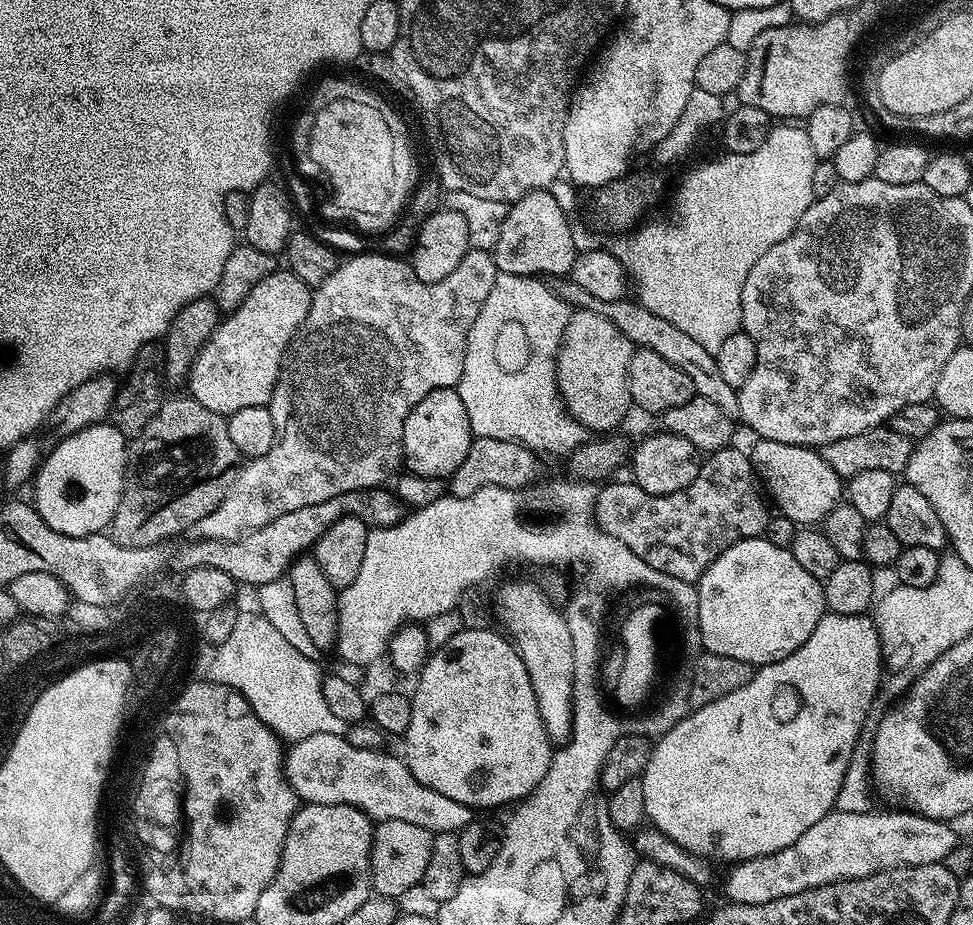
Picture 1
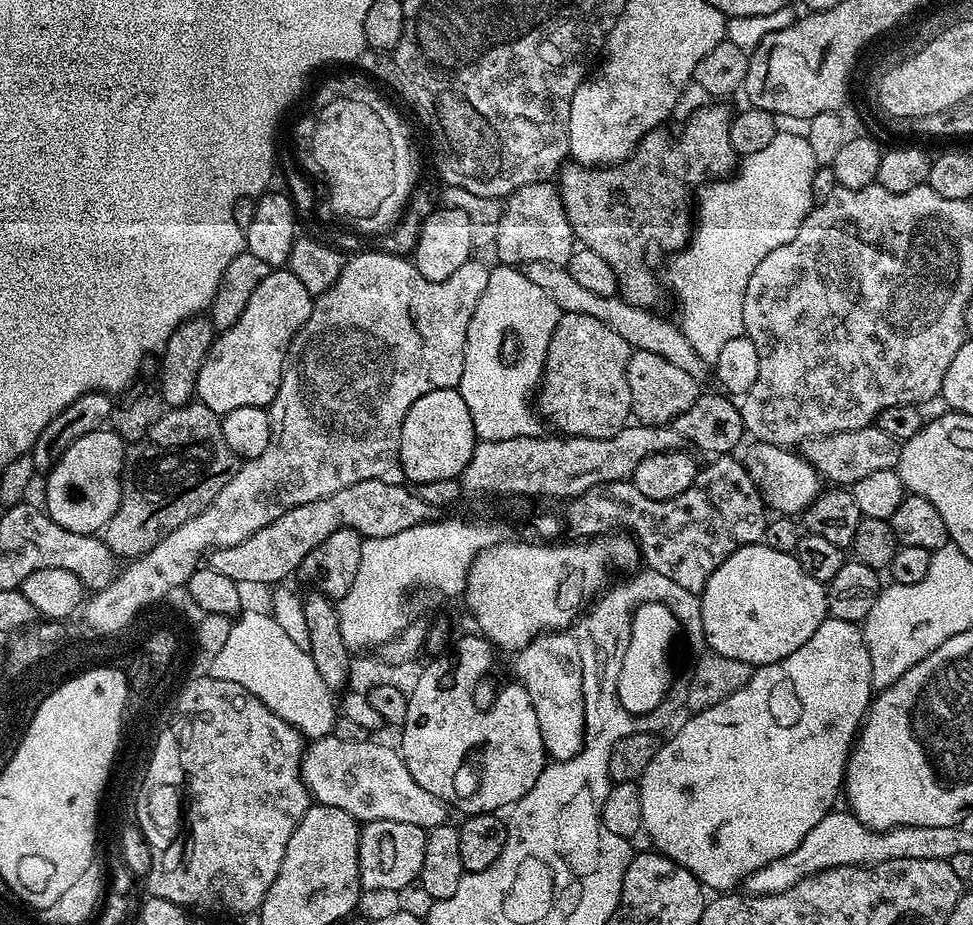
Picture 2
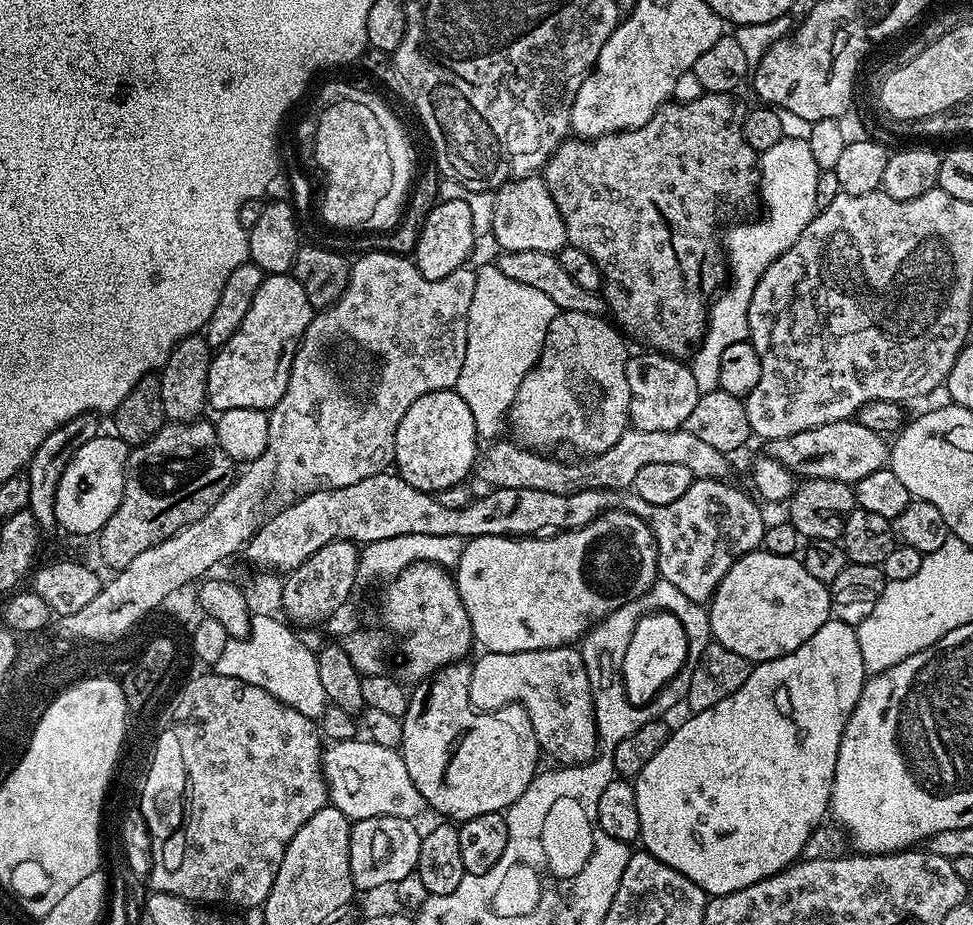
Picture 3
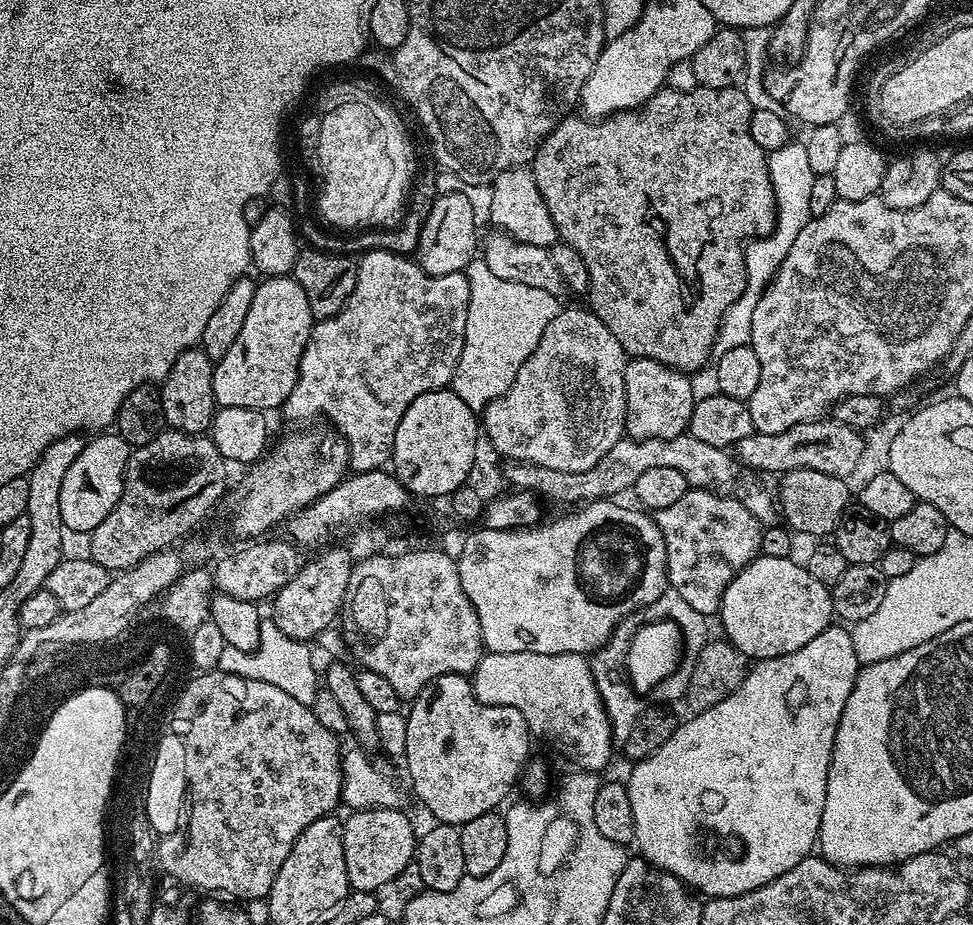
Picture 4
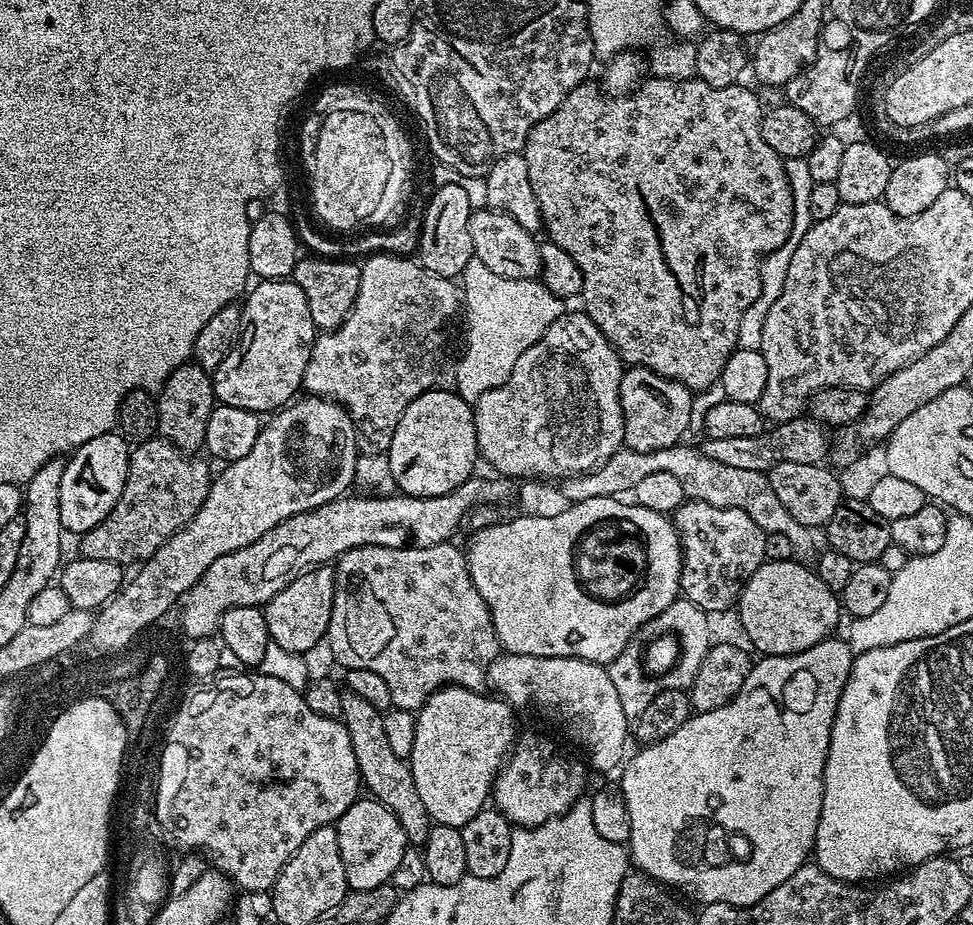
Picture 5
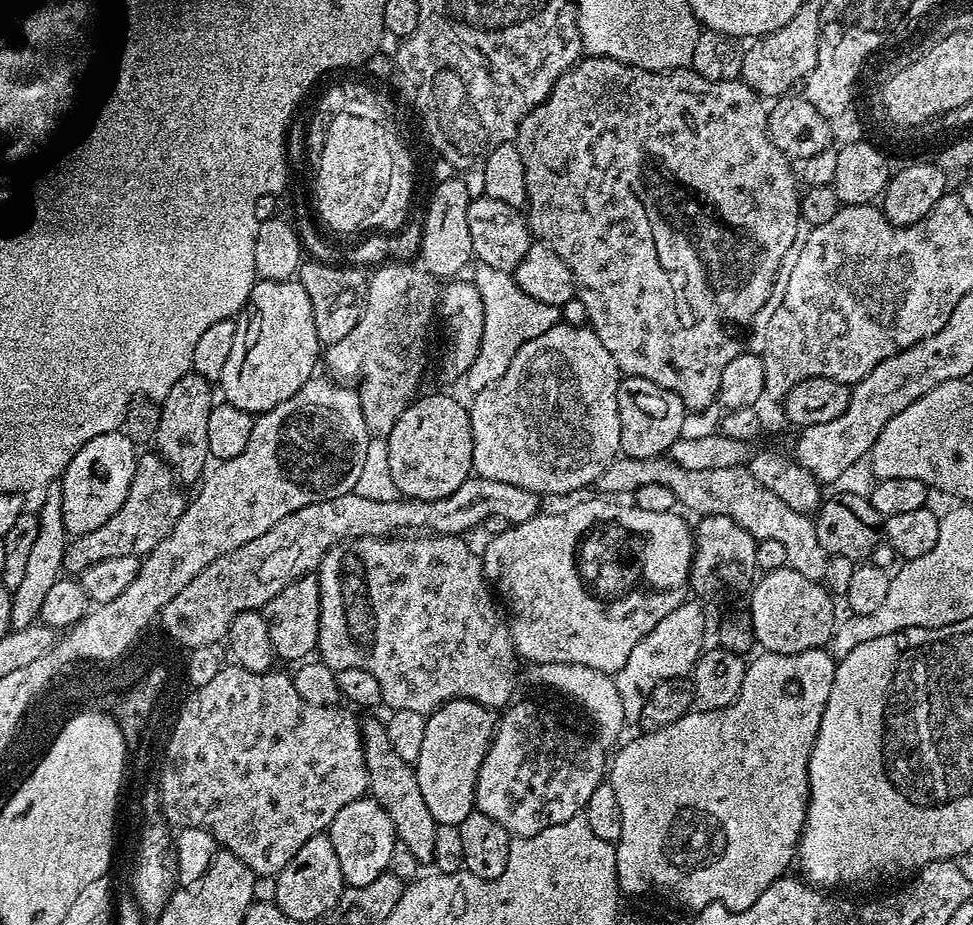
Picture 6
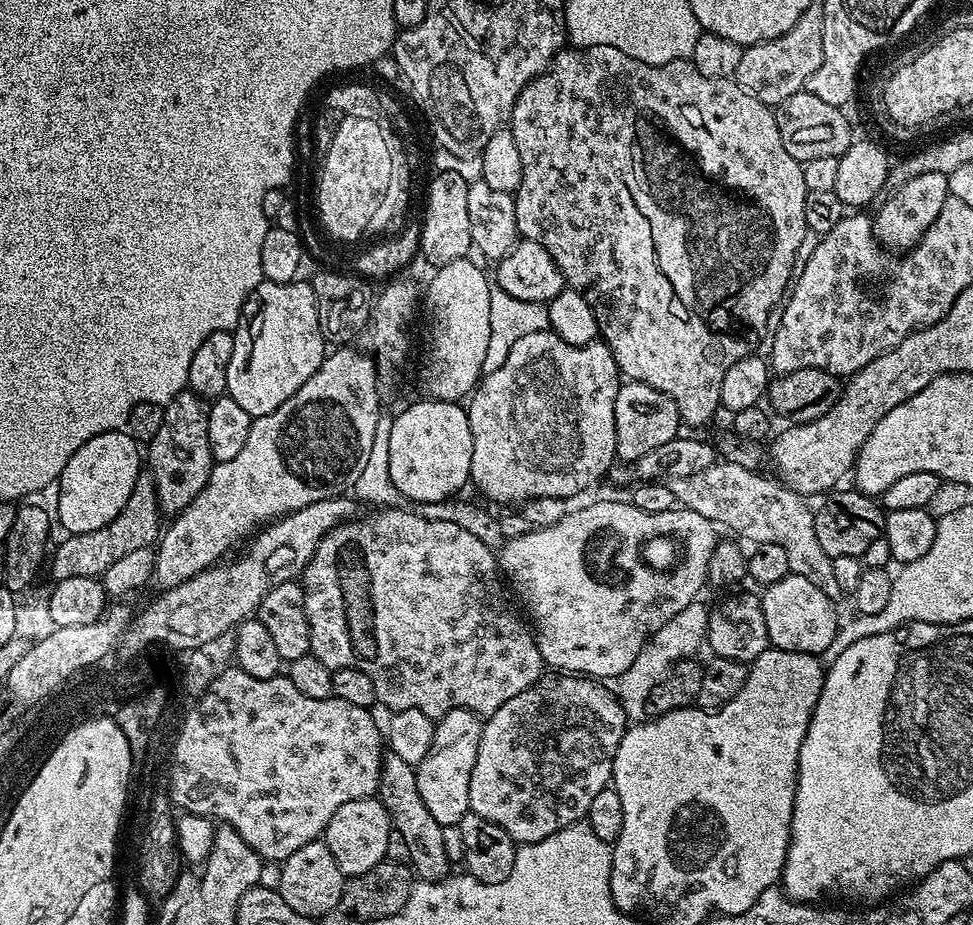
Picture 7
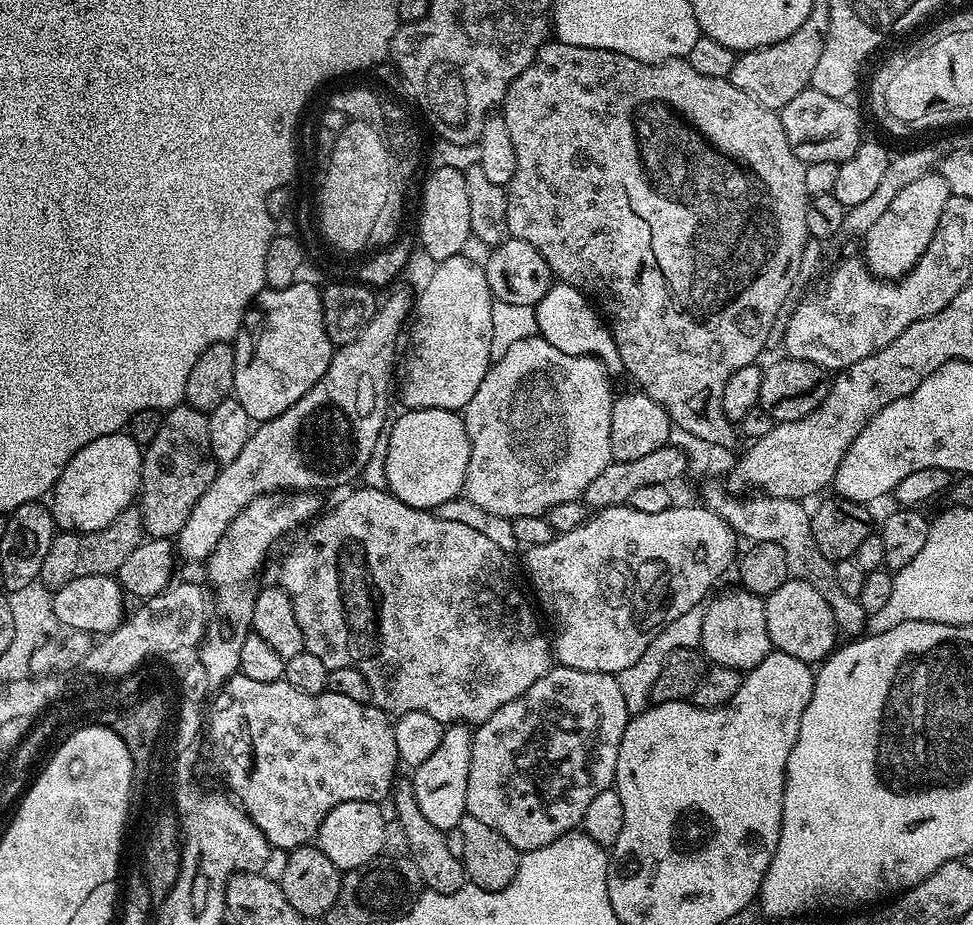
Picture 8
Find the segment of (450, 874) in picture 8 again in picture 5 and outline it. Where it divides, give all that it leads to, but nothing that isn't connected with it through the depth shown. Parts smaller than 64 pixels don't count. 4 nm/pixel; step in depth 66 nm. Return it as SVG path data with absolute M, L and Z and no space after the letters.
M341 691L341 714L339 719L344 721L350 734L350 742L354 745L354 754L358 758L358 770L365 789L368 788L373 797L388 807L398 818L402 830L408 835L408 843L412 846L422 846L427 842L430 821L426 814L426 806L422 806L422 798L418 795L418 786L414 786L412 765L408 760L398 758L394 754L390 742L386 739L384 713L379 712L370 702L358 698L358 694Z

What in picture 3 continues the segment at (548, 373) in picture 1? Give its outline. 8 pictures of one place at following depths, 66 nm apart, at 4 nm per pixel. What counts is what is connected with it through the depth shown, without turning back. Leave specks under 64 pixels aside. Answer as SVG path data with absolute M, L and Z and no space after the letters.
M495 263L477 267L475 273L474 299L470 302L468 315L466 358L462 362L462 374L458 374L454 391L462 398L462 402L466 402L474 417L477 437L496 438L501 435L499 432L503 428L505 431L505 417L512 409L518 386L522 386L522 378L526 378L526 374L530 374L530 370L538 362L542 346L546 342L546 334L550 330L550 322L554 322L558 309L554 302L550 302L550 298L546 298L546 294L542 294L542 290L534 290L534 286L526 286L522 282L514 282L514 278L506 278L506 274L502 274Z

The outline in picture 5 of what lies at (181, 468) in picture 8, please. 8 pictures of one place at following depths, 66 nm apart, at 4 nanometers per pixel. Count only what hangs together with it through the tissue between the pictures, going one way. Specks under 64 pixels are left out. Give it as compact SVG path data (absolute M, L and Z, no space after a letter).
M189 362L178 366L174 374L164 381L158 392L158 428L159 435L170 441L180 452L196 454L204 448L206 422L216 407L216 391L212 385L213 377L202 366Z

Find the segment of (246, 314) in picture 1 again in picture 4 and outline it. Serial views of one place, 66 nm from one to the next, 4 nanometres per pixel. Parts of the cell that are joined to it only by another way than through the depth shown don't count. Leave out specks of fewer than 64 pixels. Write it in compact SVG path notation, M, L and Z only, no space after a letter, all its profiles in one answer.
M291 275L270 276L256 286L254 302L246 310L246 322L234 346L226 350L221 360L215 361L214 398L221 408L246 406L247 408L279 409L298 382L298 370L306 342L312 333L314 317L310 301Z

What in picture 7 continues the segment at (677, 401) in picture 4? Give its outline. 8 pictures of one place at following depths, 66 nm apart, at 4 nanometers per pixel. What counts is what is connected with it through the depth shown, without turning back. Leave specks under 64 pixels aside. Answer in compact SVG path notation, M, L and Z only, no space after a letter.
M637 380L621 383L614 398L616 454L621 461L631 462L642 458L642 454L650 454L650 450L658 450L658 446L677 439L679 428L682 428L680 411L670 397Z

